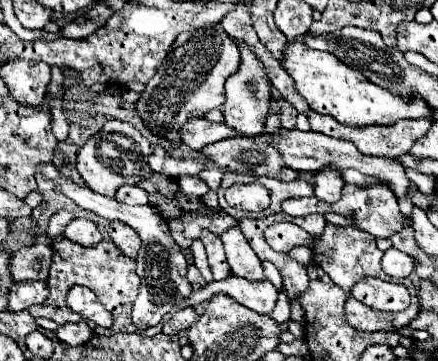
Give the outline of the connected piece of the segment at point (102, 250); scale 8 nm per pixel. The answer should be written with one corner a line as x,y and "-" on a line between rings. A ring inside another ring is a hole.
60,236
50,246
52,246
52,266
50,266
49,276
46,280
50,294
44,304
36,304
36,306
28,308
28,312
34,318
42,316
42,318
50,318
58,324
80,322
80,314
72,312
66,302
68,290
72,286
80,285
90,288
98,296
102,306
114,314
114,326
110,330
100,330
100,326
96,326
94,322
88,322
88,326
92,328
94,334
114,336
120,332
138,332
136,326
132,326
132,322
130,322
130,312
132,312
136,294
138,294
138,284
140,284
138,282
140,278
136,274
136,262
132,258
124,256
112,242
106,242
106,240
102,240
100,244
96,244
92,248
84,248
80,244
70,242
68,238
-
66,268
70,268
70,270
66,270
-
68,272
70,272
70,276
66,276

